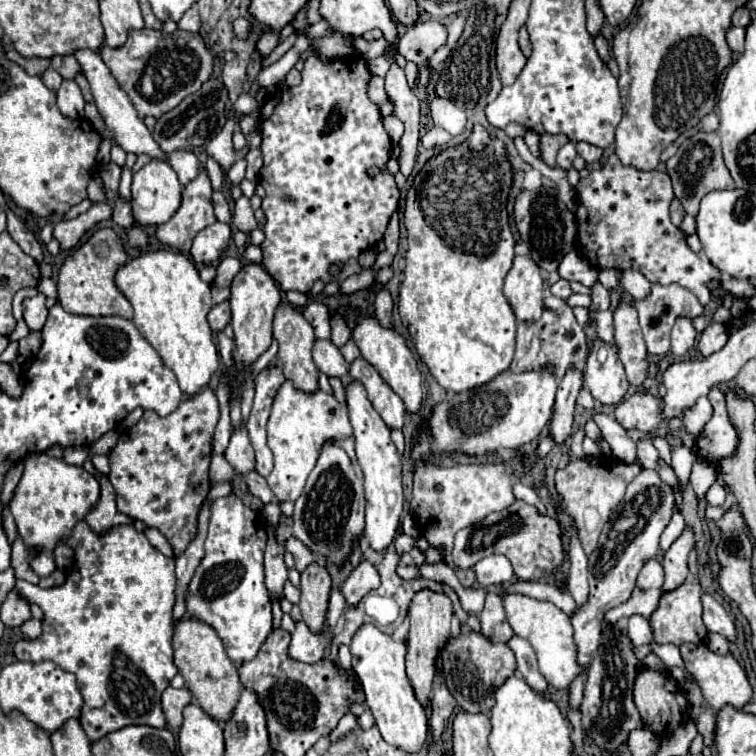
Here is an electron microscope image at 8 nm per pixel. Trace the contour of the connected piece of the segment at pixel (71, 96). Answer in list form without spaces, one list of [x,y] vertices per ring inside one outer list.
[[[64,80],[56,96],[58,96],[58,108],[64,116],[84,118],[84,98],[74,80]]]

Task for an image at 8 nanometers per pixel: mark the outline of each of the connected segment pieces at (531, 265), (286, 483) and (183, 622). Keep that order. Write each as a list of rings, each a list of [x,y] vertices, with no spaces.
[[[530,254],[514,258],[514,264],[504,280],[504,296],[510,300],[518,322],[534,322],[542,314],[544,282],[540,268]]]
[[[286,380],[280,386],[274,398],[266,430],[268,430],[268,446],[274,454],[274,470],[268,476],[268,486],[278,498],[278,502],[284,500],[294,502],[302,494],[306,478],[314,468],[322,444],[326,440],[342,440],[352,434],[346,406],[342,406],[332,394],[328,394],[326,398],[322,390],[316,390],[312,394],[296,390],[290,380]]]
[[[182,616],[176,622],[172,634],[172,648],[174,648],[174,664],[178,666],[180,674],[186,680],[186,688],[192,692],[198,706],[214,716],[218,722],[230,718],[230,712],[240,696],[242,684],[238,680],[236,664],[228,658],[220,636],[210,628],[206,622],[200,622],[192,616]]]

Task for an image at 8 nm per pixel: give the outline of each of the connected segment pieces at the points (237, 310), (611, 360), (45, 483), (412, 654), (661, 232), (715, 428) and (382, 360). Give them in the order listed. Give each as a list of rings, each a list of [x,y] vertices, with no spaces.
[[[246,264],[232,280],[232,328],[234,328],[234,360],[238,364],[254,362],[272,344],[272,320],[280,304],[280,288],[262,264]]]
[[[600,338],[592,340],[584,380],[592,396],[602,404],[614,406],[624,398],[628,392],[628,380],[616,344],[608,344]]]
[[[30,454],[24,458],[24,474],[12,500],[8,502],[8,508],[16,520],[18,534],[30,548],[38,550],[30,562],[38,576],[48,576],[56,568],[54,558],[50,556],[52,548],[70,534],[70,528],[78,520],[84,520],[86,512],[94,506],[98,496],[98,480],[82,466],[70,466],[64,460],[50,458],[46,454]]]
[[[424,588],[414,594],[408,608],[408,616],[410,616],[410,630],[408,630],[408,640],[406,640],[406,674],[410,676],[410,682],[414,686],[414,692],[420,704],[426,706],[430,698],[432,678],[436,674],[434,660],[438,656],[438,648],[442,648],[442,644],[446,644],[446,640],[450,638],[452,602],[444,592],[432,592]]]
[[[610,154],[600,168],[580,178],[576,198],[578,248],[596,270],[640,270],[652,284],[680,284],[690,290],[702,306],[710,302],[706,282],[720,280],[720,272],[714,266],[704,268],[702,258],[686,246],[686,234],[670,222],[668,208],[674,192],[668,172],[644,172],[634,166],[622,166],[618,156]]]
[[[718,386],[710,388],[708,400],[714,408],[712,418],[704,426],[704,430],[696,436],[694,446],[708,446],[708,462],[718,464],[722,458],[730,458],[736,448],[738,448],[738,430],[730,422],[726,404],[724,404],[724,394]]]
[[[358,314],[358,322],[352,330],[352,340],[360,348],[362,358],[366,358],[380,372],[380,376],[388,382],[388,386],[402,398],[406,410],[418,412],[422,406],[422,400],[424,400],[422,376],[420,376],[418,364],[410,352],[410,348],[406,346],[406,340],[402,338],[402,334],[398,334],[394,328],[384,328],[376,316]]]

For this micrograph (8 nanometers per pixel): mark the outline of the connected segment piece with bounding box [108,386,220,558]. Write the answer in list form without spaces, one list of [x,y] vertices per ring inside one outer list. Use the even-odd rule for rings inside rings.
[[[206,386],[192,398],[180,402],[180,406],[166,418],[160,418],[156,412],[144,410],[144,416],[140,418],[140,422],[128,428],[120,436],[112,452],[108,454],[108,460],[110,460],[108,478],[116,492],[118,510],[130,518],[142,520],[146,526],[158,528],[170,542],[174,550],[174,558],[184,554],[184,550],[188,548],[188,544],[194,540],[198,532],[198,512],[210,490],[208,470],[210,470],[210,454],[212,454],[212,434],[218,418],[220,418],[218,400],[212,388]]]

